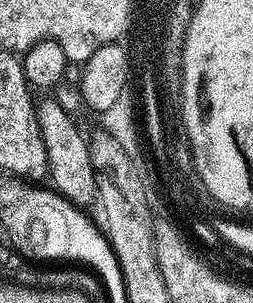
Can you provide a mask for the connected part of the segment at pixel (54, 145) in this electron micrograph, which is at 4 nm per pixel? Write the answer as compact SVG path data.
M43 95L34 104L39 134L46 151L47 175L51 177L50 184L56 192L62 194L67 201L80 207L94 202L97 195L97 181L88 153L87 139L79 131L75 119L61 107L52 95Z

